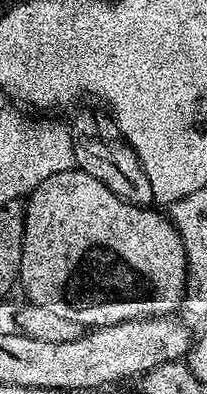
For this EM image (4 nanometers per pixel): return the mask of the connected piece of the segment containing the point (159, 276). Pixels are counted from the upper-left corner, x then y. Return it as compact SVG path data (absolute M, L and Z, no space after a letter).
M80 169L57 173L48 177L32 191L25 203L25 236L23 237L23 257L21 258L19 282L25 289L28 302L48 309L50 313L55 313L58 317L67 317L67 321L80 323L85 329L110 327L136 319L162 319L164 315L173 315L176 312L176 307L178 309L182 306L182 299L185 296L186 262L184 245L180 239L180 233L176 231L170 220L164 214L161 216L159 212L153 210L152 206L136 207L127 201L123 201L118 195L111 193L101 181L95 181L95 177L91 177L87 172Z

